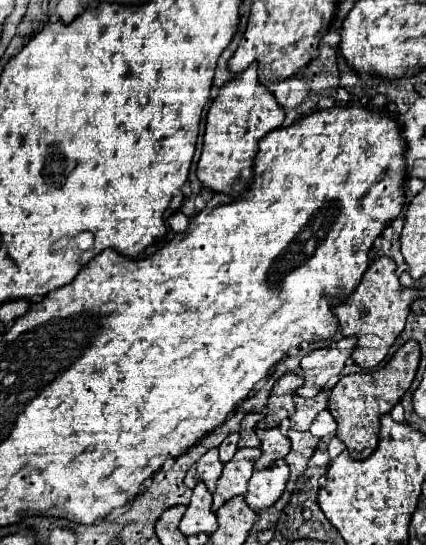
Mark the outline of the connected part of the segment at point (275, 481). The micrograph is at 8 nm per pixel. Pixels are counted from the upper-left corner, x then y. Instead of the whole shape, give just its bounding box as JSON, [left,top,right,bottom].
[244,460,290,512]

